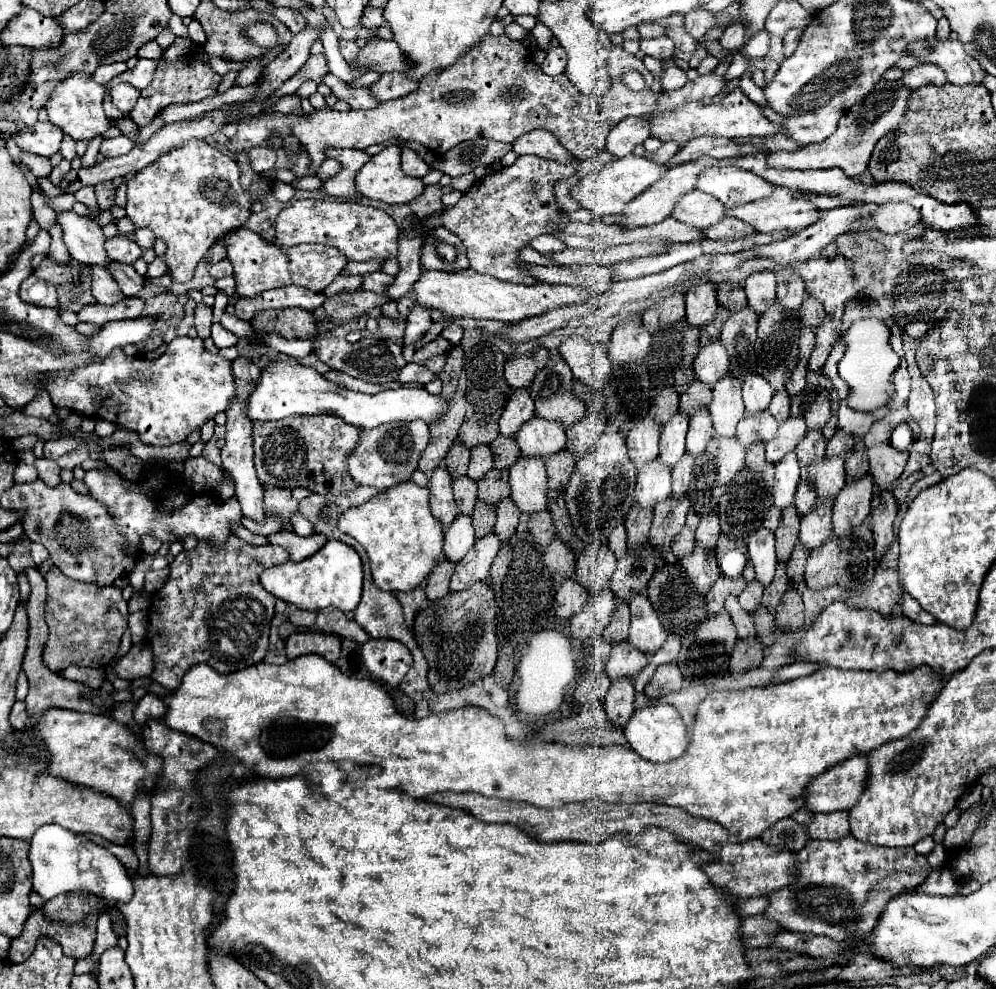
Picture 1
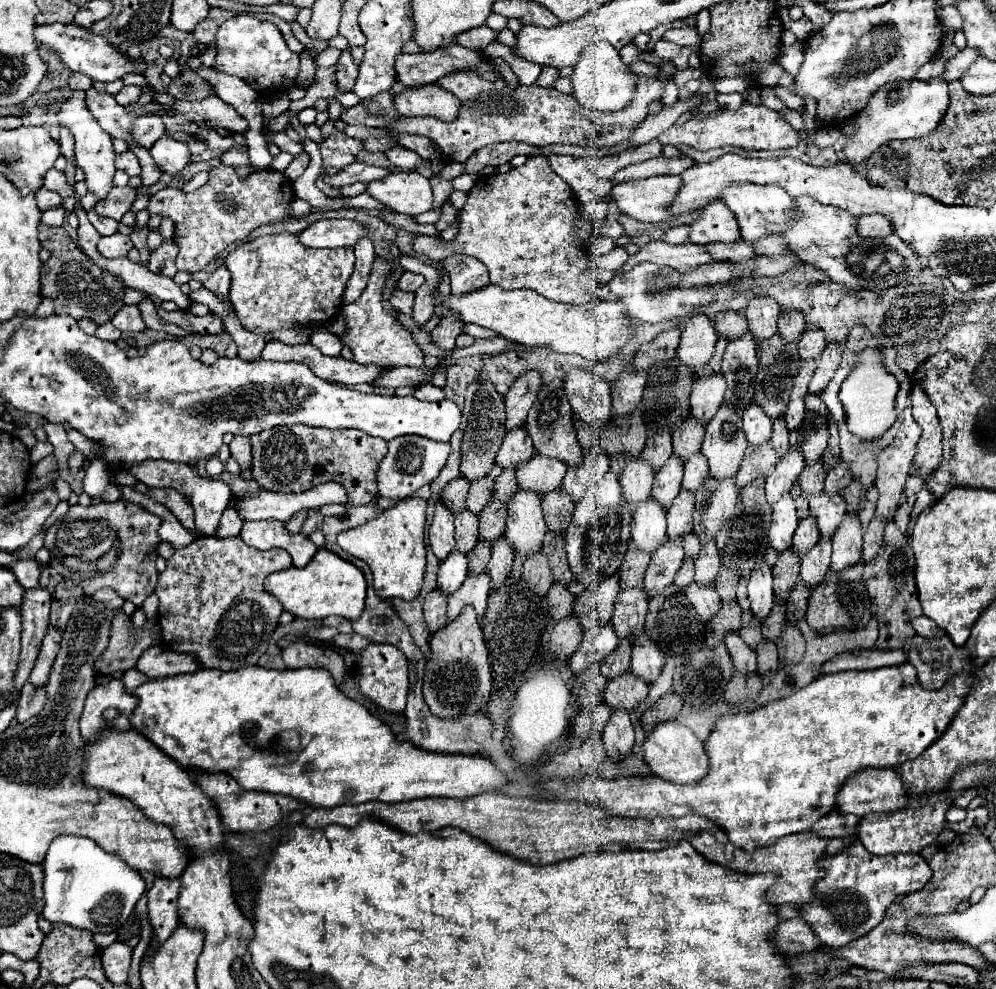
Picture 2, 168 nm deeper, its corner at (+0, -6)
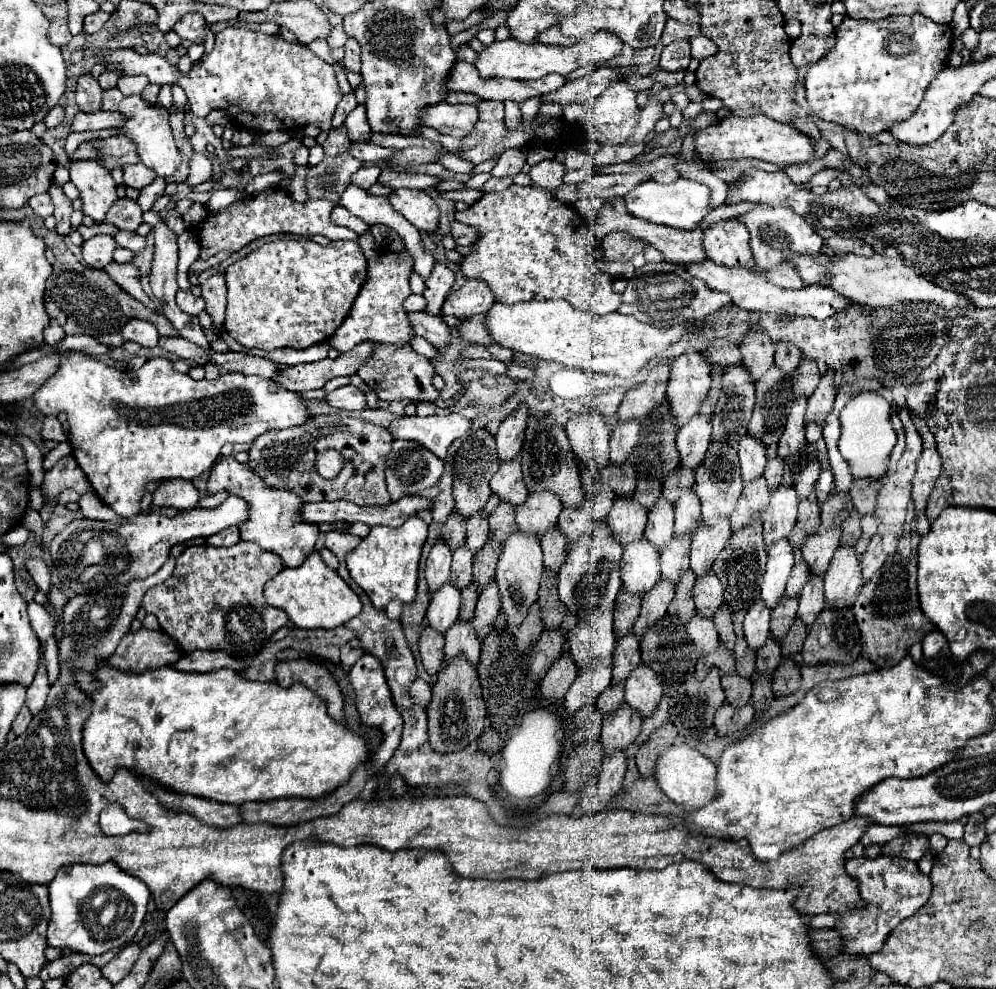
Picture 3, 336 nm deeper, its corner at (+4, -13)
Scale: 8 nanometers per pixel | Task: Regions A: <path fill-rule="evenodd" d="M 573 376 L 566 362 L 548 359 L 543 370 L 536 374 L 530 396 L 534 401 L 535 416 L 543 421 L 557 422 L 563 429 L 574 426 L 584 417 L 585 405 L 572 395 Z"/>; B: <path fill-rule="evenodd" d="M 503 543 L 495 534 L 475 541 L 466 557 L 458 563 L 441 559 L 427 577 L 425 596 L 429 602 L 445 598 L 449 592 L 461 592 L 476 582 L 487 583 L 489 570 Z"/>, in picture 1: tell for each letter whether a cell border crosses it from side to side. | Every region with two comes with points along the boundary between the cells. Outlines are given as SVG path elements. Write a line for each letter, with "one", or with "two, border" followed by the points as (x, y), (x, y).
A: one
B: two, border (456, 563), (449, 580), (448, 589), (450, 591)

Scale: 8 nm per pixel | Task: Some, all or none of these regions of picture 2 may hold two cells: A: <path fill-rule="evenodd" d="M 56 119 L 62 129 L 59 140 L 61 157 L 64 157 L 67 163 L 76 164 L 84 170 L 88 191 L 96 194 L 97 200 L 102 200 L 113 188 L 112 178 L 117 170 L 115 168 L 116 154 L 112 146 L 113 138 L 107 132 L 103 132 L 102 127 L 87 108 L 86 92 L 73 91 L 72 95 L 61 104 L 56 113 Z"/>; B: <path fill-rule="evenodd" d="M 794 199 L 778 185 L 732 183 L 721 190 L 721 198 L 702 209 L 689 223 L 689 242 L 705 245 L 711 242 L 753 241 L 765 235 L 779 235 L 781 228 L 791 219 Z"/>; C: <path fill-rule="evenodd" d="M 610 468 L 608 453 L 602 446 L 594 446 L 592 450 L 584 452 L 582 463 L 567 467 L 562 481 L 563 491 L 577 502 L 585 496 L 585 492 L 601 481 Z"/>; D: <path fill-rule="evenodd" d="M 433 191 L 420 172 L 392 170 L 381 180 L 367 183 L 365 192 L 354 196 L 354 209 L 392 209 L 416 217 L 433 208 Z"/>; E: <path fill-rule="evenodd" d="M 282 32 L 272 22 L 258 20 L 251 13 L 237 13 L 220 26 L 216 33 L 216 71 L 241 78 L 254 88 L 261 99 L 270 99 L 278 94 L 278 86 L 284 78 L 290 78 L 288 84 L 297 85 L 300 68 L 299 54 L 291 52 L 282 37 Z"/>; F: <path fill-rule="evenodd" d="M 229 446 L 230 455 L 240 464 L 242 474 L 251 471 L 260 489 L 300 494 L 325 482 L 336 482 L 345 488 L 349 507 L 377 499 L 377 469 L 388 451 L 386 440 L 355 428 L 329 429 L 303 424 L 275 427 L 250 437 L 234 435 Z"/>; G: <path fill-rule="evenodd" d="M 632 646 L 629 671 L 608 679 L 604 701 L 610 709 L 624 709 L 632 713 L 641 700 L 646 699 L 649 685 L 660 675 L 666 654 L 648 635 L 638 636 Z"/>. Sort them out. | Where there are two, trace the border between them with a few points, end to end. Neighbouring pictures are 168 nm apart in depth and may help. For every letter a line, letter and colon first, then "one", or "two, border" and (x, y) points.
A: two, border (62, 130), (65, 129), (73, 138), (75, 163)
B: two, border (718, 199), (732, 212), (741, 238)
C: one
D: two, border (365, 190), (374, 200), (377, 199), (387, 208)
E: one
F: two, border (249, 437), (252, 455), (251, 470)
G: two, border (629, 671), (642, 678), (648, 685)

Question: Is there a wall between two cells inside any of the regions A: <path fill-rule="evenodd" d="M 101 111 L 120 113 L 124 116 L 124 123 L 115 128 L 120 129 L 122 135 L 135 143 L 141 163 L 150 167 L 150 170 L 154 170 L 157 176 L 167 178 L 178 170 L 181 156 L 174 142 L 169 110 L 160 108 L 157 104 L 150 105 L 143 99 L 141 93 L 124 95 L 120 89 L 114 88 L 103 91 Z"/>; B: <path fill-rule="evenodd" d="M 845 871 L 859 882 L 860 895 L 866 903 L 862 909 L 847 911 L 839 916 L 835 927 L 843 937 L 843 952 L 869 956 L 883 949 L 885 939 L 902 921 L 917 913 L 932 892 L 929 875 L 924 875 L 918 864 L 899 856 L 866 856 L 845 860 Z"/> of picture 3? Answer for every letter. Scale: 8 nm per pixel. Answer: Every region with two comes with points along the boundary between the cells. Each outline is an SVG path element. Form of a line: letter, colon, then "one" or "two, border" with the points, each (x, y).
A: one
B: one

